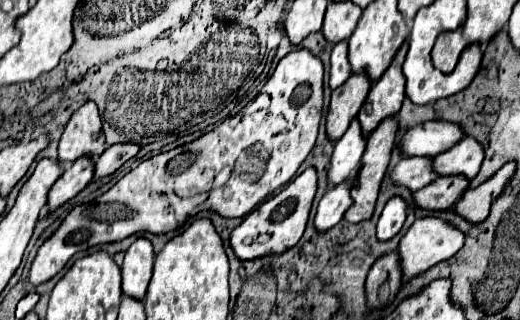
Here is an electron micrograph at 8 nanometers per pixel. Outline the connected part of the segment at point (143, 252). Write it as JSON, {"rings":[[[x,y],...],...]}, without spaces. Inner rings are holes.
{"rings":[[[137,237],[131,247],[125,251],[125,261],[121,265],[123,275],[123,293],[135,299],[143,299],[151,271],[153,271],[153,245],[145,237]]]}

